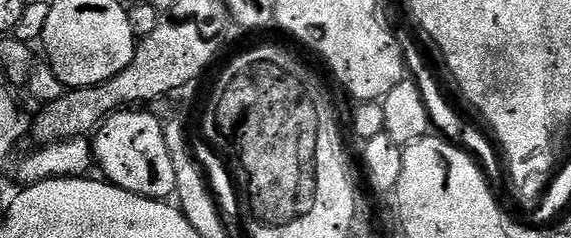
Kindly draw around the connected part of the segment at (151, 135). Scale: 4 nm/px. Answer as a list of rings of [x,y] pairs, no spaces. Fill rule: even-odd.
[[[122,108],[110,114],[91,138],[96,169],[101,169],[104,181],[144,198],[169,200],[177,193],[175,164],[169,155],[162,119],[148,114],[145,108]]]

